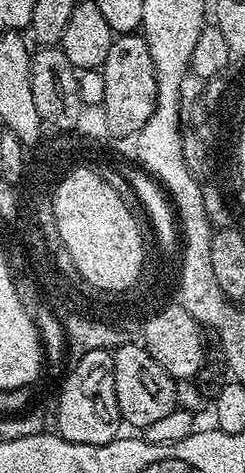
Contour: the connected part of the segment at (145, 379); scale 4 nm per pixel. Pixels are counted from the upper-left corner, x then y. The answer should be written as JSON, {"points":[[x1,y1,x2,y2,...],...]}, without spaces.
{"points":[[124,344,115,349,114,390,118,394,120,419,125,425,133,424,137,430,143,430,166,418,166,414,177,411,176,381,142,346]]}

